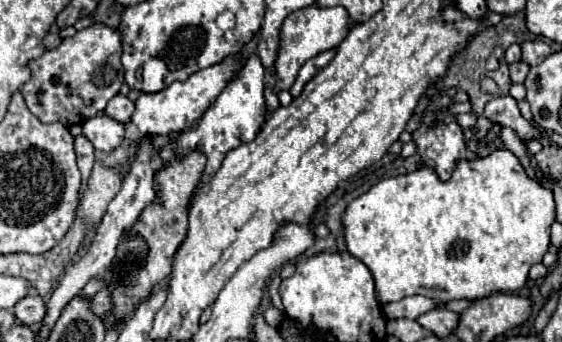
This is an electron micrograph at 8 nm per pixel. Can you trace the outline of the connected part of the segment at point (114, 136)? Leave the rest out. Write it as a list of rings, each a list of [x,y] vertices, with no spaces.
[[[99,114],[83,122],[83,136],[93,144],[99,152],[113,152],[123,142],[123,126],[109,116]]]

